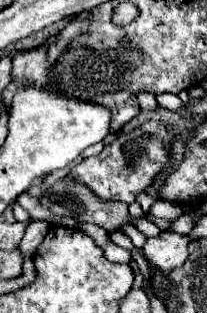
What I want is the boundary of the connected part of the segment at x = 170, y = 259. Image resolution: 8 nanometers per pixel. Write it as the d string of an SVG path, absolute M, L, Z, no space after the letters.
M162 231L158 237L146 239L144 257L156 269L170 273L174 267L184 265L184 261L188 259L188 245L190 245L188 235L180 235L174 231Z

